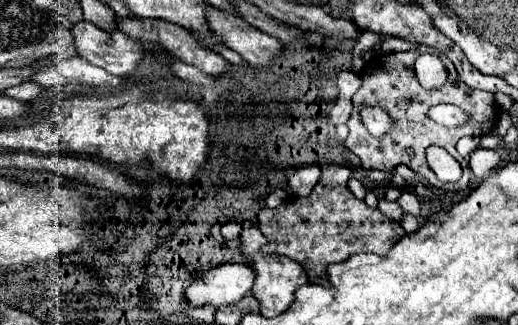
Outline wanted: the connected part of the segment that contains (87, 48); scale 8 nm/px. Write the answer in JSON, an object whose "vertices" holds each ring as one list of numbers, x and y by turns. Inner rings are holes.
{"vertices":[[87,21,73,27,73,39,83,59,117,77,137,71,141,59,147,55,147,47,143,43,127,37,121,31,105,33]]}

